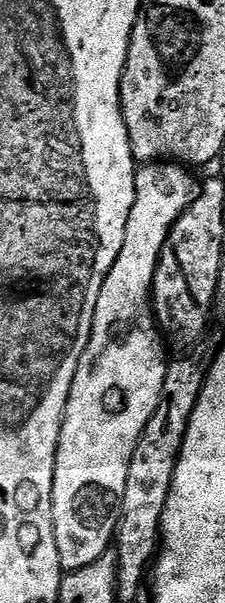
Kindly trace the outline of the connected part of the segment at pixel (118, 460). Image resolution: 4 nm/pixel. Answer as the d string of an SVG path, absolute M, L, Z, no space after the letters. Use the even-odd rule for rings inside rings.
M144 164L137 169L134 208L130 208L126 240L122 244L122 252L118 252L118 260L114 260L114 268L110 268L102 284L102 292L98 292L92 335L86 352L82 352L78 372L74 372L74 384L70 388L56 449L52 519L60 568L64 572L86 568L86 564L94 564L94 560L109 553L116 537L122 496L126 492L130 456L134 456L134 448L150 416L154 416L154 408L158 408L158 396L162 396L162 380L166 380L169 359L164 358L166 342L152 312L152 285L168 234L178 216L186 212L198 189L197 179L188 174L191 173L179 164Z

